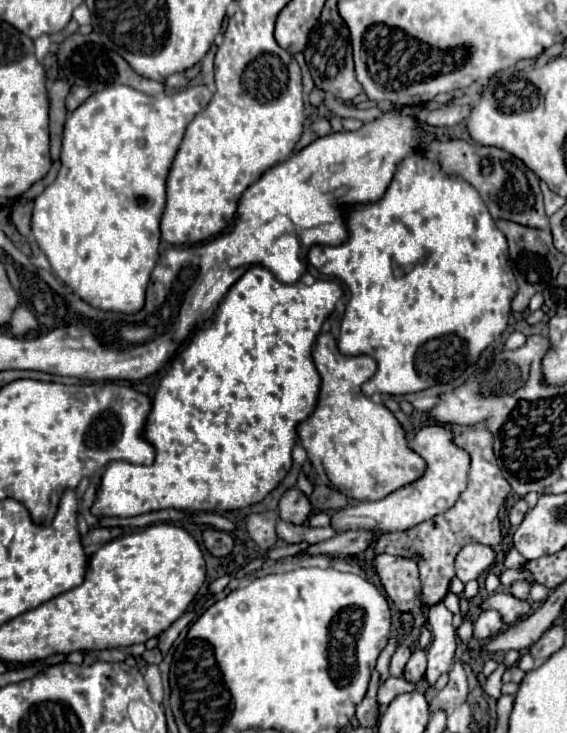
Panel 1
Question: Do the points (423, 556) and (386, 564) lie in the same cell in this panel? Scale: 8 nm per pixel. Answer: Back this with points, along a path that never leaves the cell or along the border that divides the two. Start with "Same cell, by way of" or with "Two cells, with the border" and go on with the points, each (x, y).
Two cells, with the border (378, 554), (388, 553), (389, 555), (396, 555), (397, 557), (404, 557), (405, 559), (415, 561), (416, 566), (419, 568), (420, 585)

